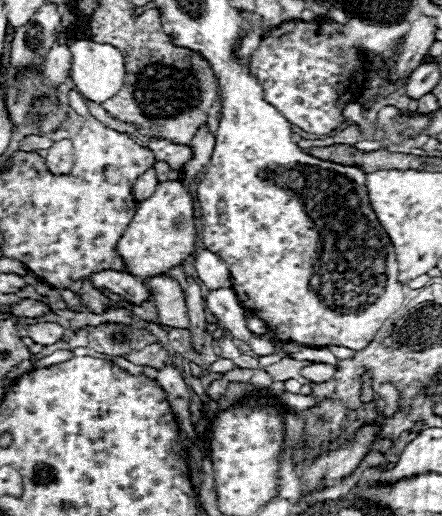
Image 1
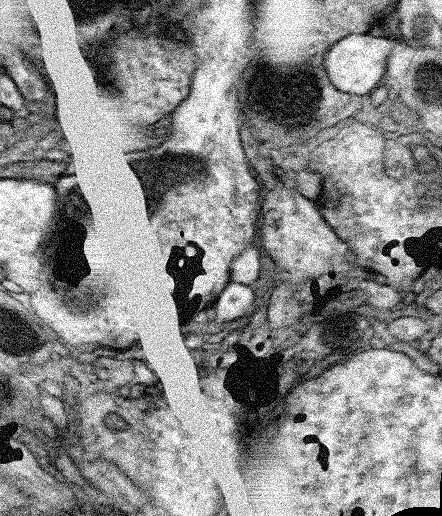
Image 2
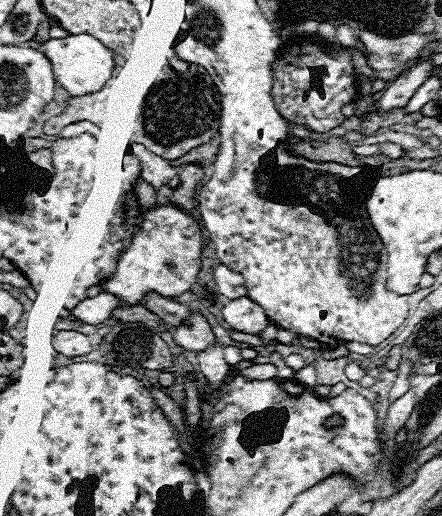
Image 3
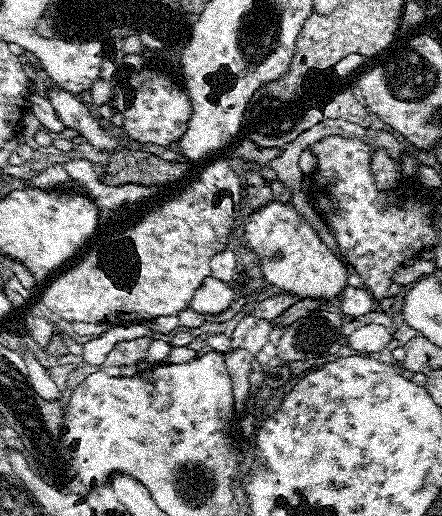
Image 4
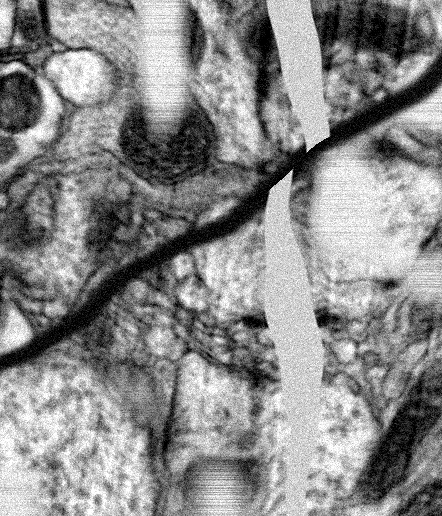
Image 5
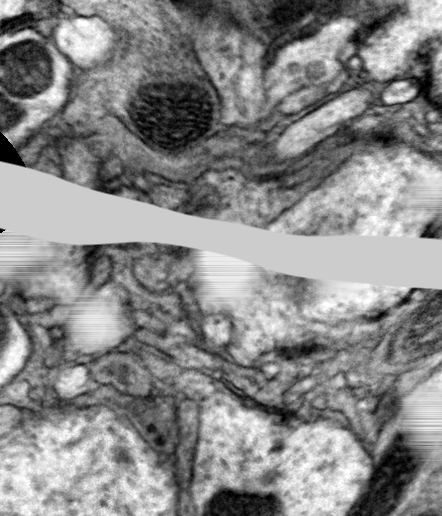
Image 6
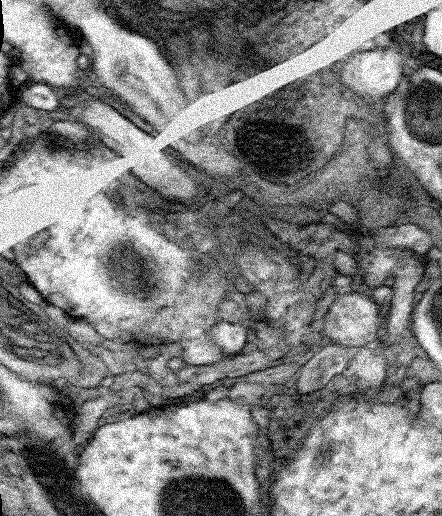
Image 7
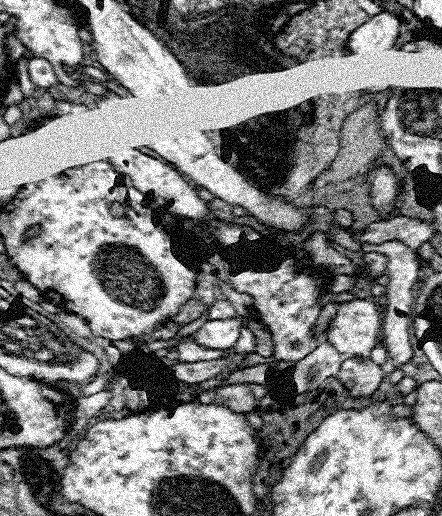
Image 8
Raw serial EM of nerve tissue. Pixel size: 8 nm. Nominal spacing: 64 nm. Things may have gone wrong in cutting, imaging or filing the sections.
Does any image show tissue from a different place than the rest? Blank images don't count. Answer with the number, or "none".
none

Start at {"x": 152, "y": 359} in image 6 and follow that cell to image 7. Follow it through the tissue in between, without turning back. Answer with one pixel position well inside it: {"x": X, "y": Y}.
{"x": 278, "y": 375}

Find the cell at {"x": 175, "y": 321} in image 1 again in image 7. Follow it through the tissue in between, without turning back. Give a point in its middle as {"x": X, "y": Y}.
{"x": 248, "y": 394}

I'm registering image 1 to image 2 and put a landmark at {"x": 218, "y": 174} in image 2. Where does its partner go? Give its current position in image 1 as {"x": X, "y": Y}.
{"x": 239, "y": 181}

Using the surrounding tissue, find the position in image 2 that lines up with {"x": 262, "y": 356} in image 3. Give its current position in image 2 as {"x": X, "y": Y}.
{"x": 218, "y": 343}

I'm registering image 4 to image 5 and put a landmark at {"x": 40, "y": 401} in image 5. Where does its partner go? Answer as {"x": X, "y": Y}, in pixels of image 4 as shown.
{"x": 373, "y": 407}

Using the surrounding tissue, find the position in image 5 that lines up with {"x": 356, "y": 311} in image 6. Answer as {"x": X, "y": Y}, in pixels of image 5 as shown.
{"x": 363, "y": 281}

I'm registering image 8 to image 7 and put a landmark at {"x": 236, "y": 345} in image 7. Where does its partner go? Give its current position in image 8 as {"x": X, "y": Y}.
{"x": 229, "y": 340}

